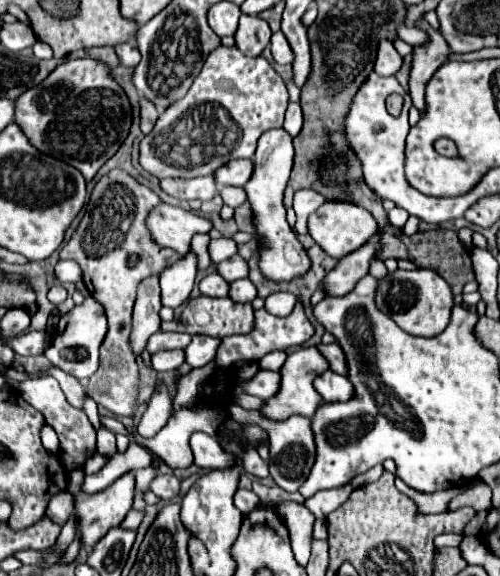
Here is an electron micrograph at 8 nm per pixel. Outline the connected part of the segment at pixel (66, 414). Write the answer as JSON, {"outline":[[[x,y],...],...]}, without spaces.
{"outline":[[[43,378],[43,380],[25,380],[21,382],[19,386],[19,394],[35,408],[43,414],[45,418],[45,424],[49,424],[57,436],[59,436],[59,442],[61,442],[61,456],[59,456],[59,462],[61,466],[65,466],[63,470],[65,472],[71,472],[71,470],[79,470],[85,466],[87,458],[91,458],[97,450],[95,450],[95,428],[91,426],[87,414],[79,408],[73,408],[69,406],[63,390],[59,388],[59,384],[55,382],[55,378]]]}

